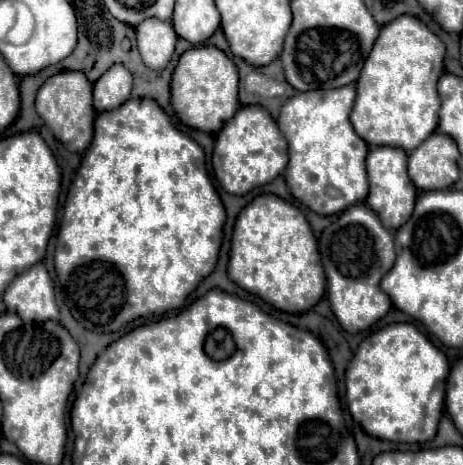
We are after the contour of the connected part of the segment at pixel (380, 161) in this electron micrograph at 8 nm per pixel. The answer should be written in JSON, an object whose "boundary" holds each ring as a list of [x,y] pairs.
{"boundary":[[[377,146],[371,148],[367,156],[367,176],[369,176],[369,196],[367,196],[367,206],[377,212],[385,228],[397,230],[401,228],[409,216],[413,214],[415,208],[415,196],[417,190],[409,180],[407,174],[407,152],[401,148],[389,148],[389,146]]]}

